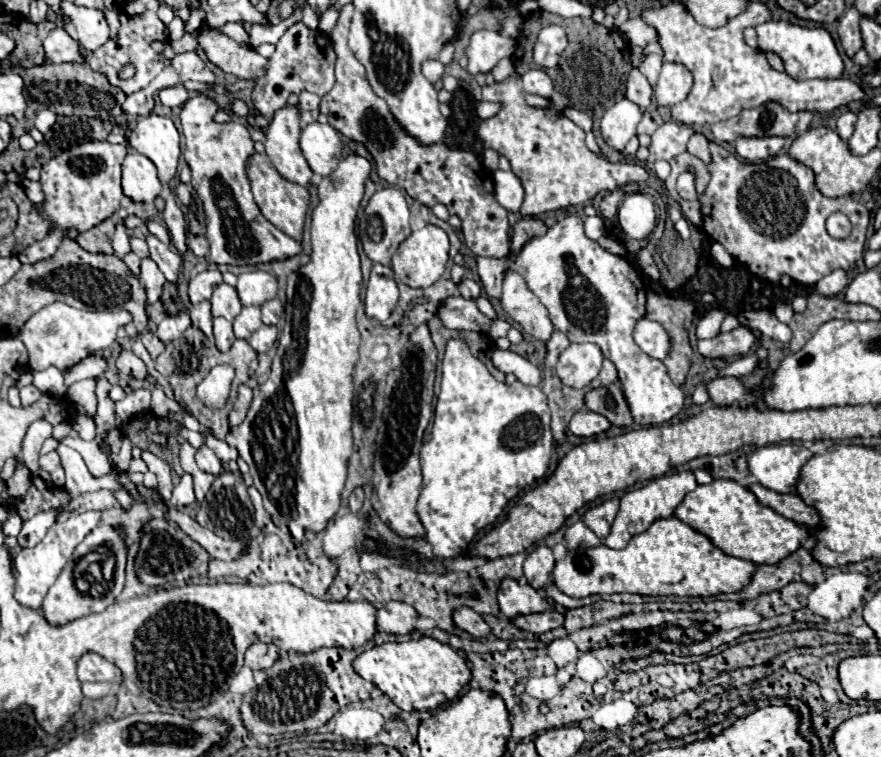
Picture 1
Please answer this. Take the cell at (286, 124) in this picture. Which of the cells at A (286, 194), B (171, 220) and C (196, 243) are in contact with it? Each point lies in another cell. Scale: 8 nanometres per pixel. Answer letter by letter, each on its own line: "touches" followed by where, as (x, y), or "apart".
A: touches (282, 175)
B: apart
C: apart

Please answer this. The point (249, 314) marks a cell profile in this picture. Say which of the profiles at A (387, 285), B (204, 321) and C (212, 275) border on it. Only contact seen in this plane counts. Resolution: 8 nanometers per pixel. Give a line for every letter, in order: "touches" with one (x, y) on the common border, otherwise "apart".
A: apart
B: apart
C: apart

